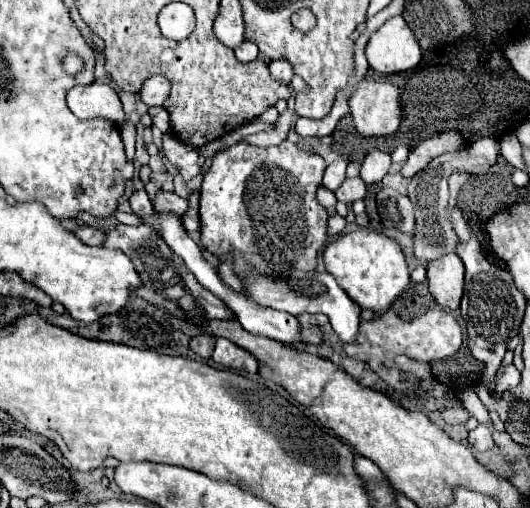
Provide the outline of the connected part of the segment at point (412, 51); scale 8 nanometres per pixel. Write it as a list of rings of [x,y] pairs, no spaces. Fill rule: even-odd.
[[[394,16],[370,36],[366,58],[372,70],[380,74],[396,74],[416,68],[422,60],[422,50],[404,18]]]

